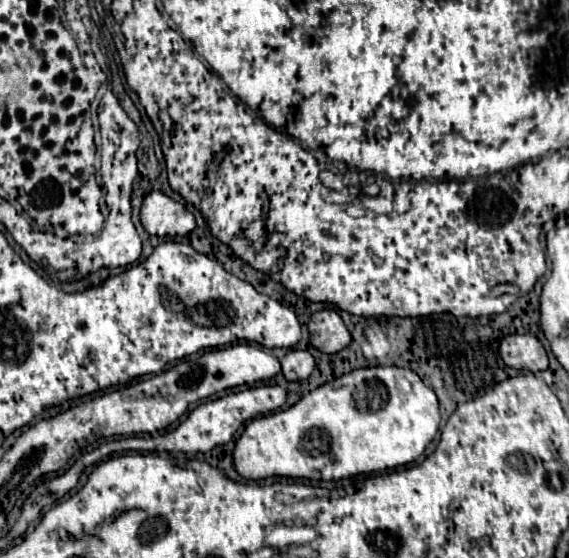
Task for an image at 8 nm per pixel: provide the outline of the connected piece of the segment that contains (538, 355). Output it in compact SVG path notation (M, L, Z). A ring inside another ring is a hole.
M507 335L501 341L501 357L513 369L537 373L549 367L547 351L535 335Z

